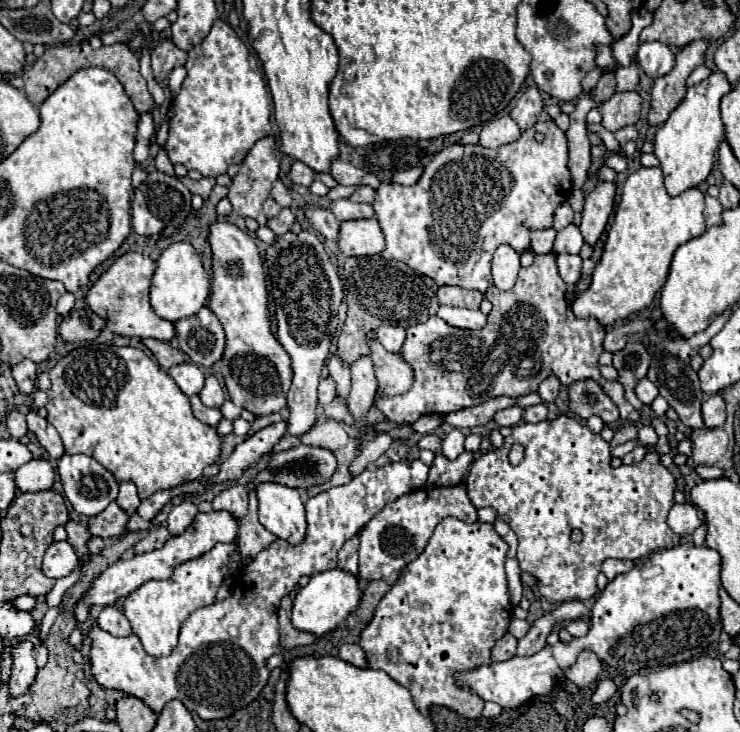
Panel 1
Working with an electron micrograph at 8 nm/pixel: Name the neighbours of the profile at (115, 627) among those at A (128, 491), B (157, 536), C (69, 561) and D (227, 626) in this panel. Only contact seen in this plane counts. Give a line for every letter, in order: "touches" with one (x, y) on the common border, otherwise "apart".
A: apart
B: apart
C: apart
D: touches (109, 632)

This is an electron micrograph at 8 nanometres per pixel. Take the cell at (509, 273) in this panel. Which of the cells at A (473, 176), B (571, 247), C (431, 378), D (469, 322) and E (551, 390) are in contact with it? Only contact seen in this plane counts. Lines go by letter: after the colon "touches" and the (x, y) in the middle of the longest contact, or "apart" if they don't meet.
A: touches (493, 256)
B: apart
C: touches (513, 286)
D: apart
E: apart

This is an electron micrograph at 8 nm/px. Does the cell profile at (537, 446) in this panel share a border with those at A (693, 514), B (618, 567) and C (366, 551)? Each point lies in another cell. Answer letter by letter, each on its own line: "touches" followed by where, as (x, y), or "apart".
A: touches (669, 524)
B: touches (615, 558)
C: touches (469, 496)

